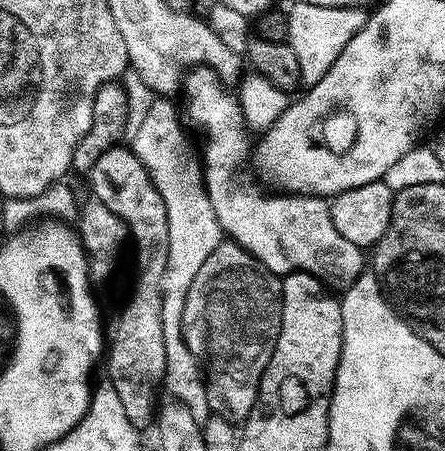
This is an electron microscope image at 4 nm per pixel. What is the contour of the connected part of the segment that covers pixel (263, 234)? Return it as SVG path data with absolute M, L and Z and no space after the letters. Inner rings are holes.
M208 66L189 69L182 80L182 92L188 96L188 114L193 124L201 126L208 137L202 157L202 182L206 187L207 205L218 216L221 231L244 250L249 250L272 274L283 276L299 272L312 274L333 287L351 286L365 273L366 254L334 228L329 203L323 197L288 194L267 198L252 190L232 190L232 177L250 158L250 134L240 115L237 95L227 94L223 89L227 90Z

